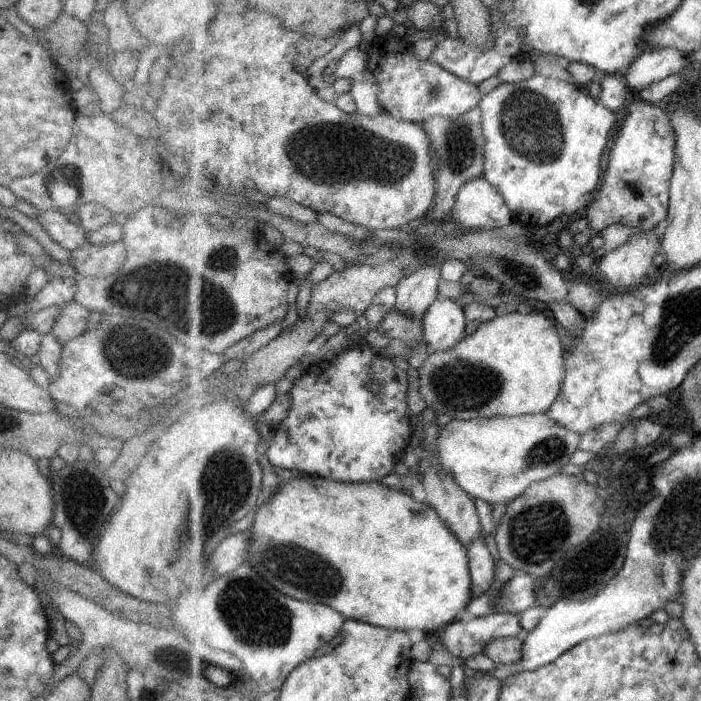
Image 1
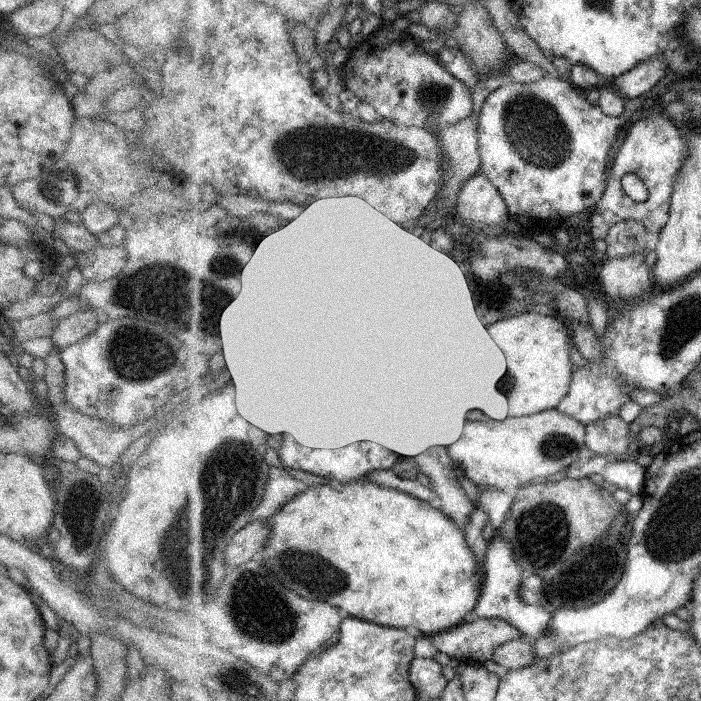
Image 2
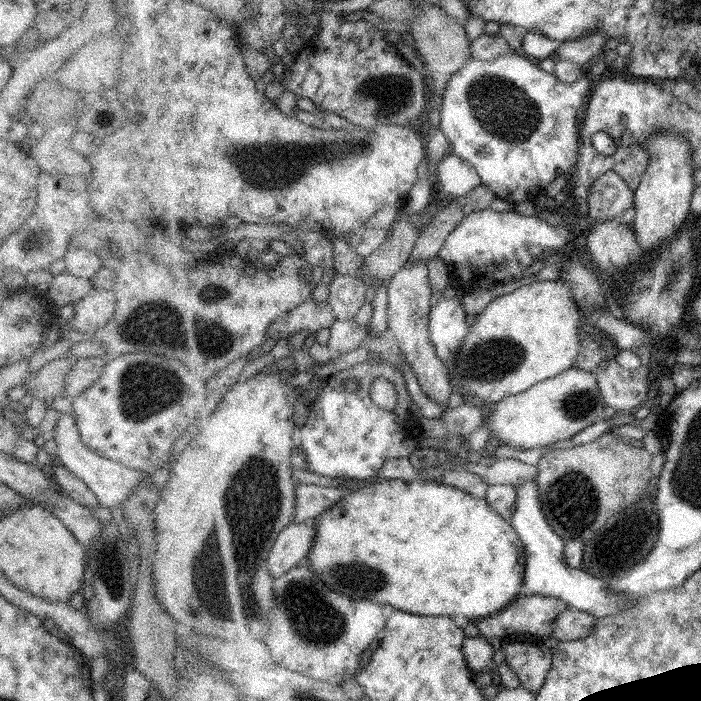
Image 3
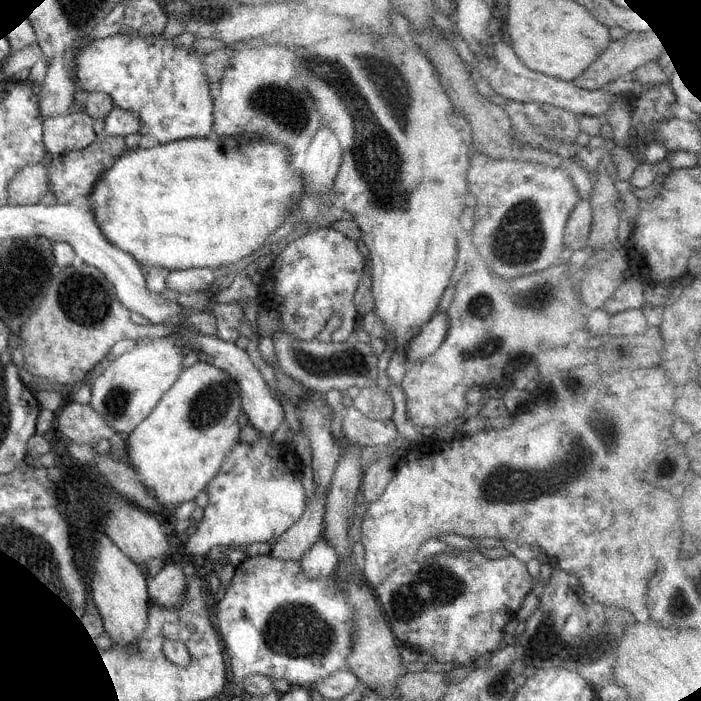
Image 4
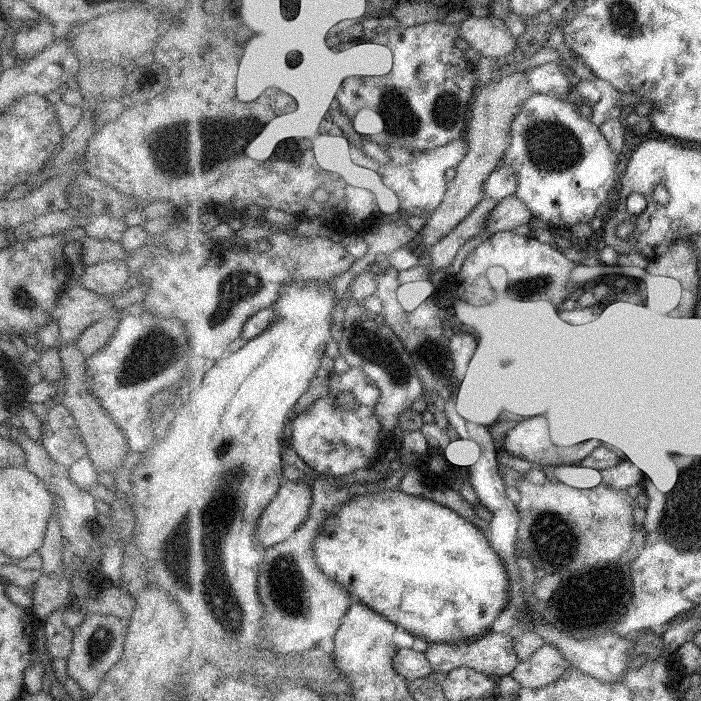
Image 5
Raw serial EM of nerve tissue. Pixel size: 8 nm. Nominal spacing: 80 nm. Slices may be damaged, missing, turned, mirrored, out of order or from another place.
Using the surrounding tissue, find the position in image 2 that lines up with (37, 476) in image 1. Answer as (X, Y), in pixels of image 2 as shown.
(37, 476)

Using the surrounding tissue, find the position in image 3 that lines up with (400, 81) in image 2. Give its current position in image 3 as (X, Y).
(355, 77)

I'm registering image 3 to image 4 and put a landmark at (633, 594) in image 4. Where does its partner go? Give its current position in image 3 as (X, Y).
(187, 15)

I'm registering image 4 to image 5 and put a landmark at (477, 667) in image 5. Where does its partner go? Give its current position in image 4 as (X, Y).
(73, 152)

